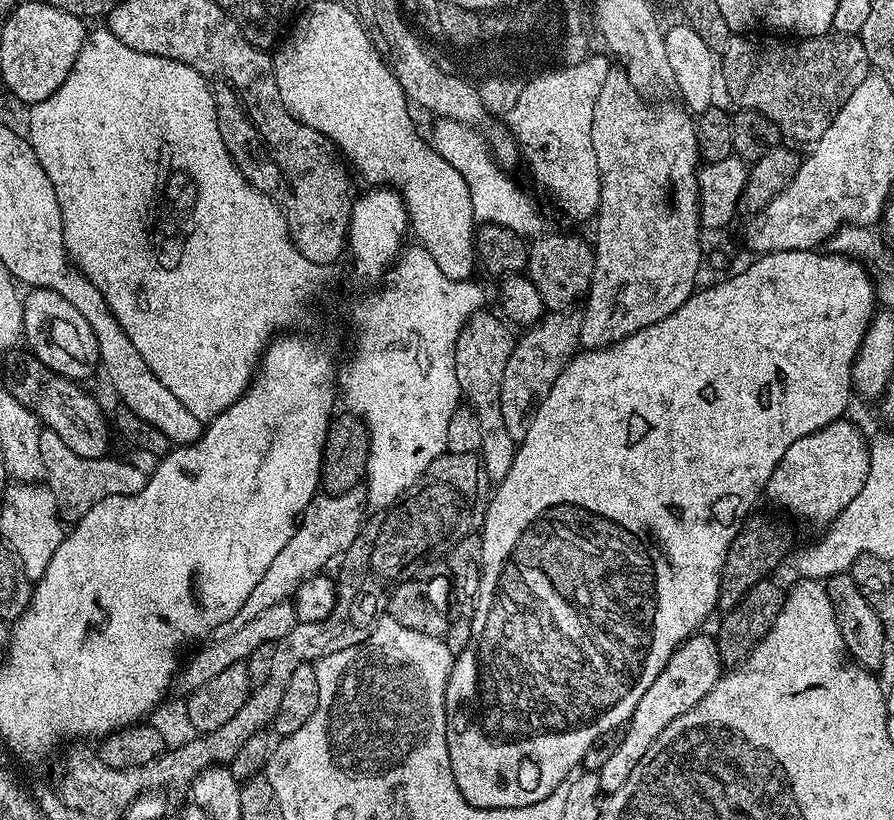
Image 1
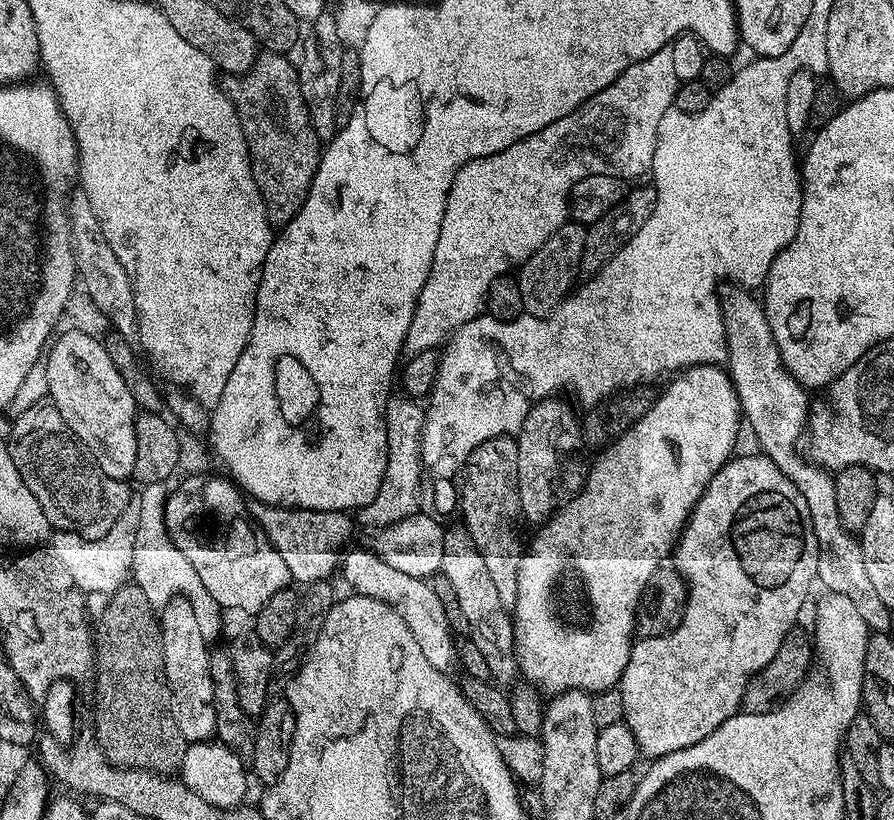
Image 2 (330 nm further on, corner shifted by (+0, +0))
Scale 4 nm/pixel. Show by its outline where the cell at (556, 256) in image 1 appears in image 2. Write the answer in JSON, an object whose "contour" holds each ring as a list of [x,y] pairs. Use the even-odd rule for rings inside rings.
{"contour":[[[566,222],[561,228],[554,230],[550,238],[546,238],[544,245],[525,264],[520,265],[518,283],[522,290],[522,302],[529,313],[549,316],[573,291],[577,283],[576,275],[581,275],[582,272],[580,263],[584,257],[585,231],[585,225],[581,223]]]}

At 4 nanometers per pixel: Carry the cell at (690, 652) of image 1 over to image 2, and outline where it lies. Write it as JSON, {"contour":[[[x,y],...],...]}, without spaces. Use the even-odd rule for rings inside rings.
{"contour":[[[733,455],[731,460],[716,471],[714,478],[710,478],[706,490],[692,507],[688,522],[680,532],[680,539],[674,545],[674,560],[676,556],[674,568],[683,577],[690,578],[687,581],[688,597],[681,624],[665,636],[637,639],[633,643],[626,670],[620,675],[618,687],[624,703],[623,723],[630,726],[640,751],[645,757],[648,755],[648,758],[655,758],[674,754],[674,750],[686,750],[686,746],[694,746],[694,742],[702,742],[706,734],[714,734],[714,730],[718,730],[722,722],[726,722],[741,711],[742,694],[750,678],[754,678],[754,674],[758,674],[758,670],[762,670],[762,666],[766,666],[766,662],[770,662],[770,658],[778,654],[778,646],[782,646],[782,638],[786,638],[786,634],[790,634],[793,628],[797,627],[799,620],[796,619],[799,618],[800,611],[803,610],[804,603],[808,600],[808,591],[811,590],[812,583],[814,585],[817,583],[818,538],[814,536],[814,522],[810,522],[810,506],[806,506],[806,498],[802,498],[802,490],[798,490],[796,483],[769,456],[755,455]]]}

